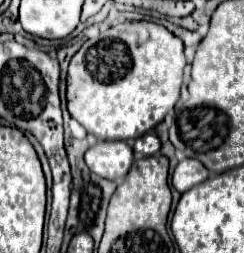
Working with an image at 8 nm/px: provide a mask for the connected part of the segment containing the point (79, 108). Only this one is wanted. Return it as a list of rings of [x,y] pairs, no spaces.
[[[124,22],[90,38],[68,68],[68,112],[98,140],[140,138],[162,122],[180,98],[184,46],[178,36],[154,22]]]

